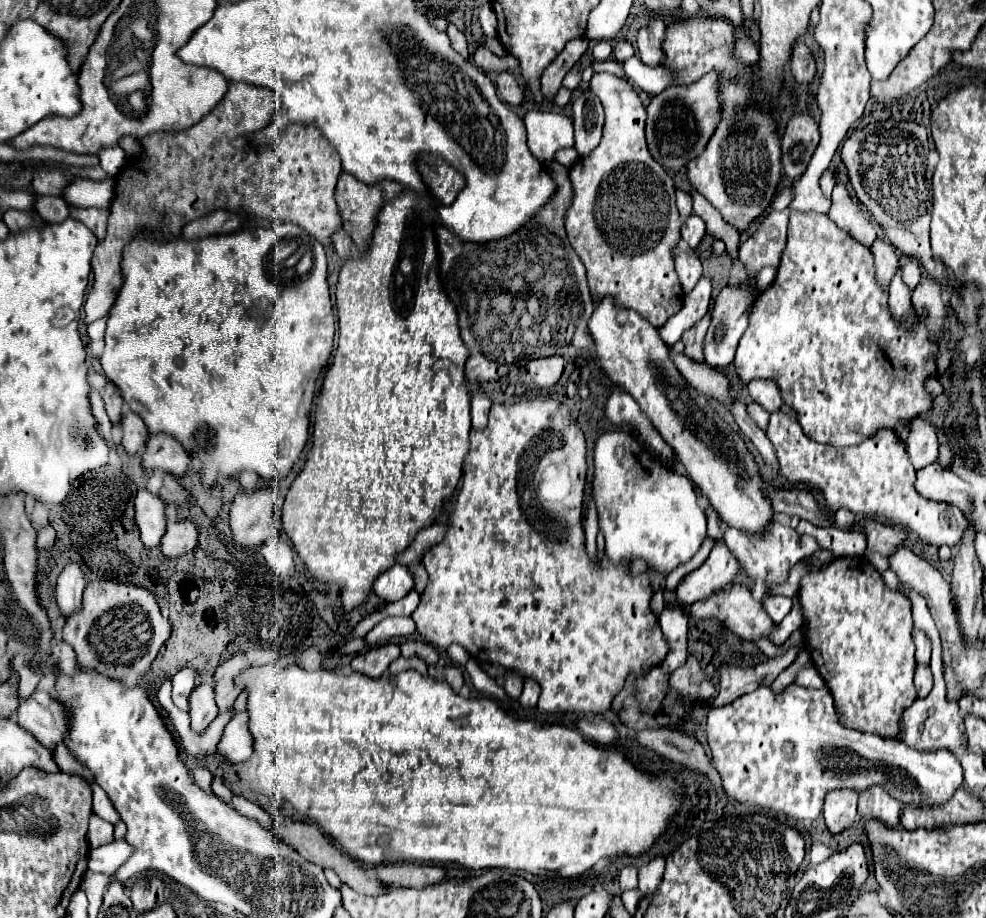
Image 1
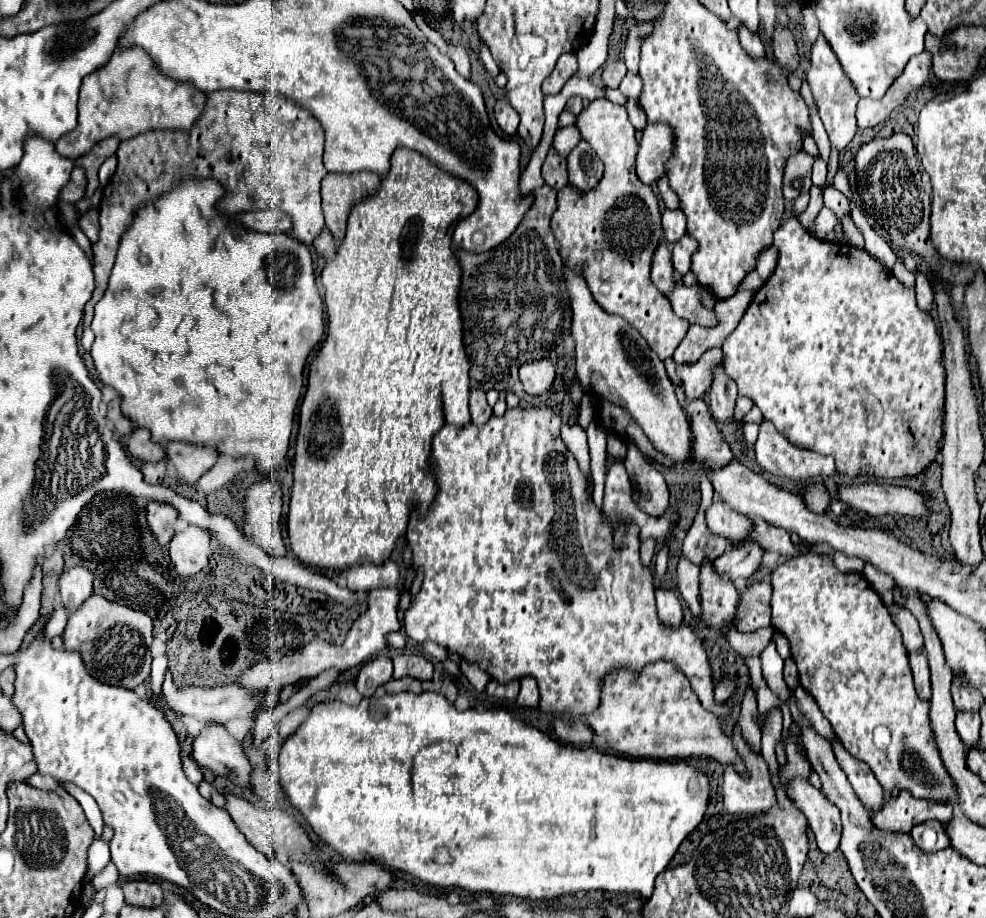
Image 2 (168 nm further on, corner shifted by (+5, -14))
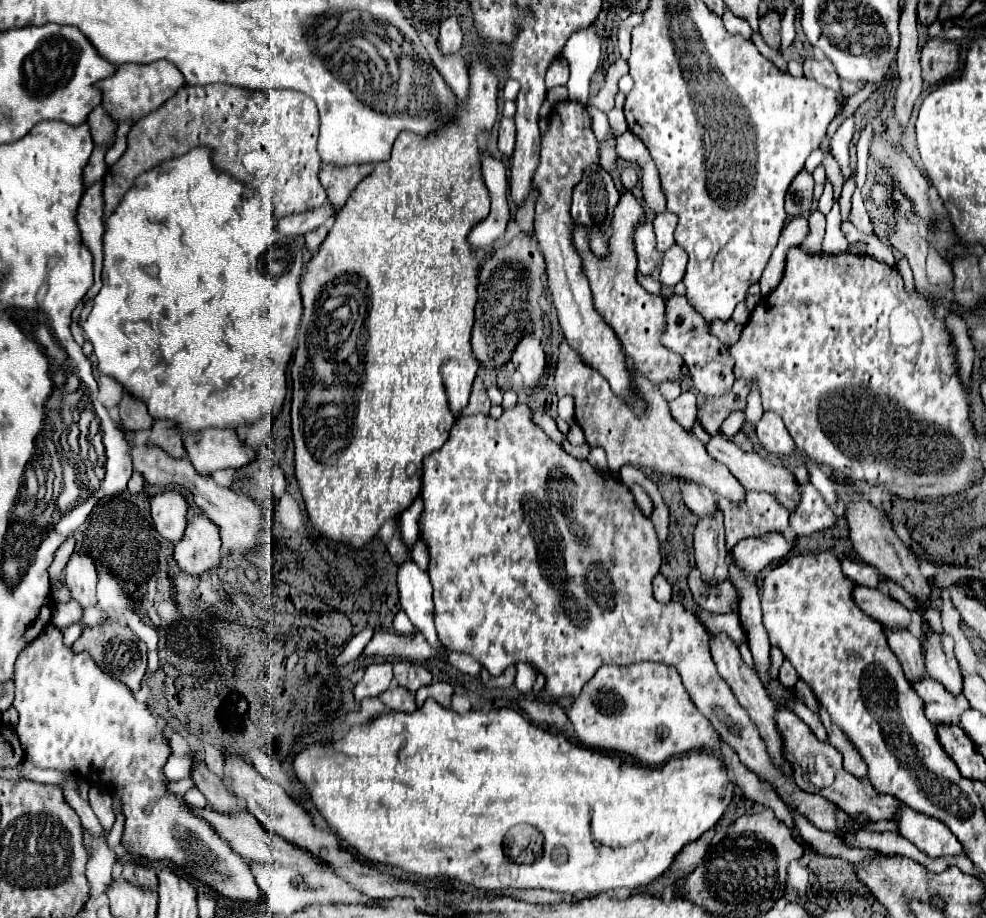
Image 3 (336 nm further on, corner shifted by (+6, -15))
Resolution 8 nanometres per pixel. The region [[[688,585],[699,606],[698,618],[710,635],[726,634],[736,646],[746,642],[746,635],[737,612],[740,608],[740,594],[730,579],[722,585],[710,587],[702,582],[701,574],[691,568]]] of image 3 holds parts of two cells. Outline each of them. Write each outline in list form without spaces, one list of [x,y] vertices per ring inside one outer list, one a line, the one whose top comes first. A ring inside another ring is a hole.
[[[695,566],[688,573],[688,585],[694,601],[703,611],[713,614],[728,614],[739,611],[740,594],[730,579],[719,586],[707,586],[702,582],[701,574]]]
[[[699,608],[698,618],[710,632],[710,635],[726,634],[736,646],[742,645],[742,643],[747,641],[737,612],[713,614]]]

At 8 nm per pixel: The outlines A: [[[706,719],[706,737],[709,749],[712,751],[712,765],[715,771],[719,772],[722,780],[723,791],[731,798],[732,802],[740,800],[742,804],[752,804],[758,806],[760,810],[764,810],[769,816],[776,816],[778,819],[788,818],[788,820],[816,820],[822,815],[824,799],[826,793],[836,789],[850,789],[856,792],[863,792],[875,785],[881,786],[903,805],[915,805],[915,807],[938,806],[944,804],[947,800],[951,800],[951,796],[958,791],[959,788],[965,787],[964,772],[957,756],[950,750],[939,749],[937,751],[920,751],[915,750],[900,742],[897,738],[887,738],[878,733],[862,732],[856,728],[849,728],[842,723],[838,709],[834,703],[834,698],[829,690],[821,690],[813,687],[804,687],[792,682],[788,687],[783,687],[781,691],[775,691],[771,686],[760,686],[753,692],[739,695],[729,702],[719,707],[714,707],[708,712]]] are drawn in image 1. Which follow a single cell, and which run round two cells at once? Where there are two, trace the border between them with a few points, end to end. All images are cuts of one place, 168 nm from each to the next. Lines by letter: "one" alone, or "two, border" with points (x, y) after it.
A: one

